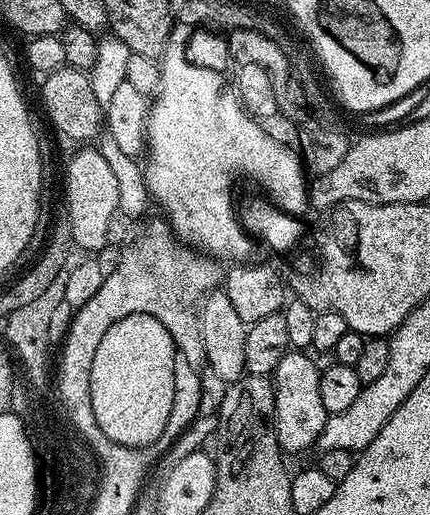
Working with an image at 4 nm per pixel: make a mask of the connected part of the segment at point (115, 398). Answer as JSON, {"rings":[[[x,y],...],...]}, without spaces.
{"rings":[[[132,314],[109,327],[92,362],[91,394],[96,424],[112,441],[129,447],[149,447],[162,438],[174,399],[175,346],[168,328],[152,315]]]}

